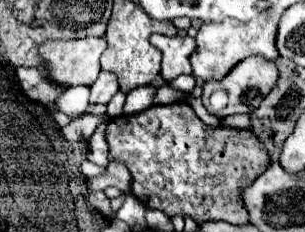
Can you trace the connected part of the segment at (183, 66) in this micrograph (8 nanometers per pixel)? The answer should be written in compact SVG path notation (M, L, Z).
M153 35L151 43L161 49L163 61L161 61L161 75L171 81L177 75L191 73L189 57L197 49L197 43L193 37L165 37L165 35Z

